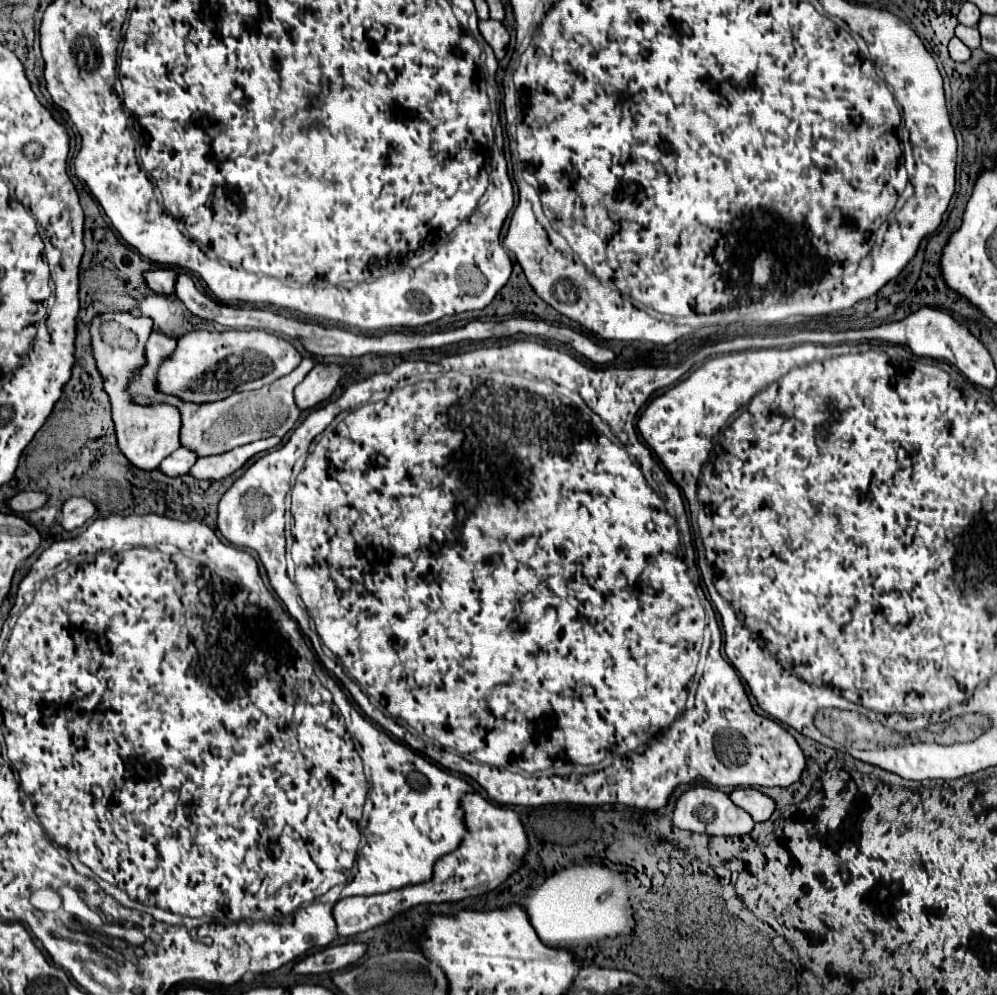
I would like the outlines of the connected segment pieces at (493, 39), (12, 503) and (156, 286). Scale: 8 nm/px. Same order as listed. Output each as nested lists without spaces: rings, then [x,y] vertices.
[[[479,21],[479,31],[483,35],[483,39],[489,43],[489,47],[493,49],[497,59],[503,59],[507,53],[507,45],[509,45],[509,31],[503,27],[501,21]]]
[[[17,493],[7,501],[7,507],[15,513],[15,515],[23,515],[23,513],[31,513],[37,511],[43,503],[47,501],[47,495],[43,493]]]
[[[153,269],[153,271],[145,271],[143,279],[147,283],[149,289],[153,289],[155,293],[165,293],[171,295],[173,293],[173,285],[175,285],[175,277],[177,273],[173,269]]]

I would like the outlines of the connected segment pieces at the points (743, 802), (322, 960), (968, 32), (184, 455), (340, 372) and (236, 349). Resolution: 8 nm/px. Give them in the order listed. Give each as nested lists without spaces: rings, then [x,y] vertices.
[[[735,789],[729,797],[737,807],[745,809],[753,821],[767,821],[775,811],[775,801],[757,789]]]
[[[345,943],[345,945],[327,947],[327,949],[321,949],[321,951],[315,951],[315,953],[303,957],[293,967],[293,973],[301,973],[301,975],[333,973],[333,971],[349,967],[363,953],[365,953],[365,945],[363,943]]]
[[[957,25],[957,29],[955,29],[955,37],[959,37],[963,43],[967,43],[969,49],[977,49],[977,47],[979,47],[979,31],[977,31],[975,27]]]
[[[179,447],[175,453],[171,453],[169,457],[165,457],[165,461],[159,463],[159,471],[167,477],[181,477],[191,469],[191,465],[195,461],[197,461],[195,453],[191,453],[189,449]]]
[[[317,363],[307,377],[295,387],[295,403],[301,411],[313,409],[321,401],[329,399],[331,393],[335,391],[339,379],[349,371],[349,367],[339,367],[339,365],[323,365]]]
[[[191,331],[177,339],[177,349],[161,361],[157,389],[189,403],[213,403],[233,393],[255,391],[291,373],[301,361],[299,351],[285,339],[267,331]]]

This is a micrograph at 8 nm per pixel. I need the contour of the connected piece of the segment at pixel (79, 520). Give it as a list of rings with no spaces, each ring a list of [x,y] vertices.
[[[85,497],[67,499],[61,509],[61,527],[65,531],[75,531],[81,525],[85,525],[93,513],[95,513],[95,505],[91,501],[87,501]]]

